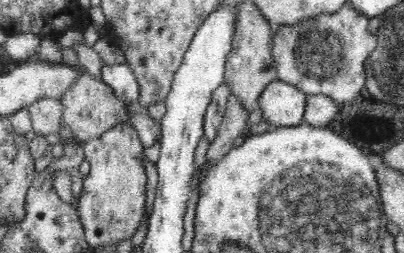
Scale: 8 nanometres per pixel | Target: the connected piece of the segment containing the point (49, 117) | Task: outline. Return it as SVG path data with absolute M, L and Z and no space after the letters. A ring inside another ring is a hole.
M40 99L29 106L31 125L36 135L48 135L58 131L63 117L63 104L59 99Z

